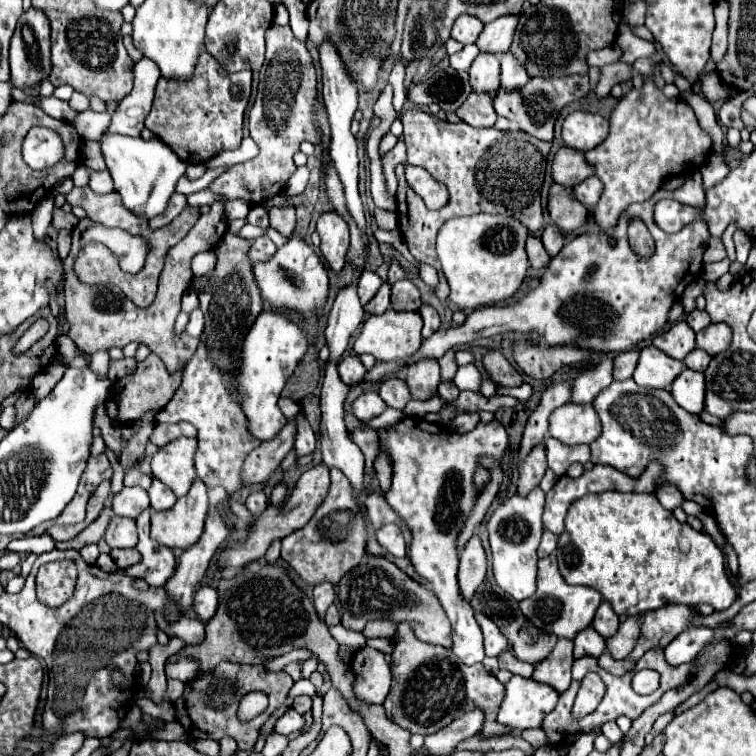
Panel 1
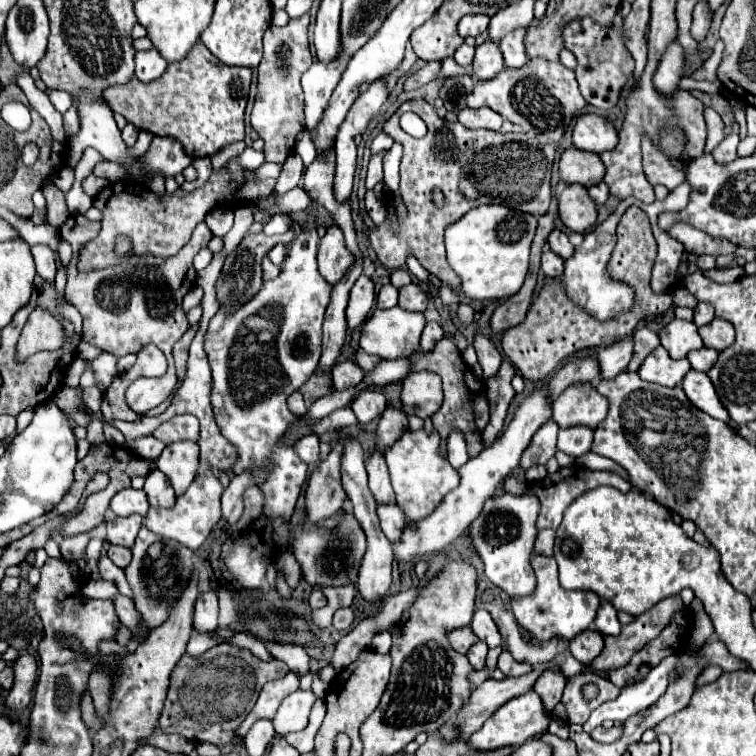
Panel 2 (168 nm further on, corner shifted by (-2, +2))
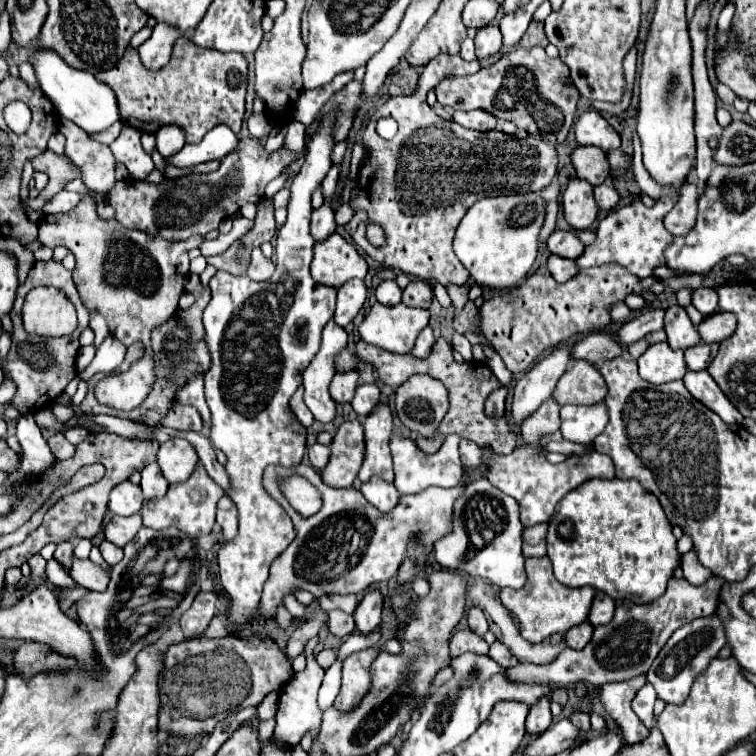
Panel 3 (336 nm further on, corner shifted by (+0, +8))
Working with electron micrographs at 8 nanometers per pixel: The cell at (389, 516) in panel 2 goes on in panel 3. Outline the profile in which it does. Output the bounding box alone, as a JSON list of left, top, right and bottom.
[360,477,400,513]

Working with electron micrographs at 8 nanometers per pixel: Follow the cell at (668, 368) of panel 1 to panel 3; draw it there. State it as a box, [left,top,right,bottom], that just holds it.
[638,343,688,383]

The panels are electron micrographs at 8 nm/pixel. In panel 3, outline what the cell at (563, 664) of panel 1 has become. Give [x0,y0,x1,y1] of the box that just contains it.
[526,695,552,735]

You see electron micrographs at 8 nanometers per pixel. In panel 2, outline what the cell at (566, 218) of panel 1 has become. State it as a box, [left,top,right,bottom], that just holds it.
[558,185,598,233]

